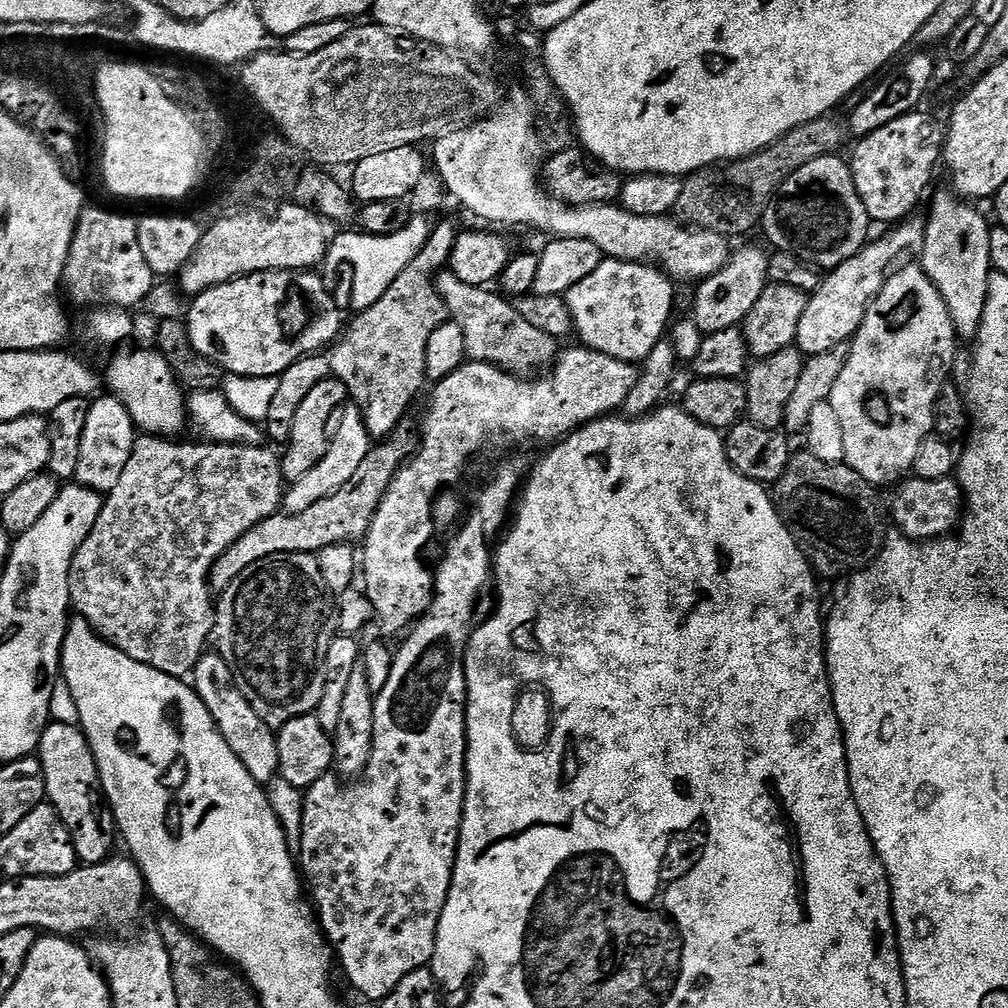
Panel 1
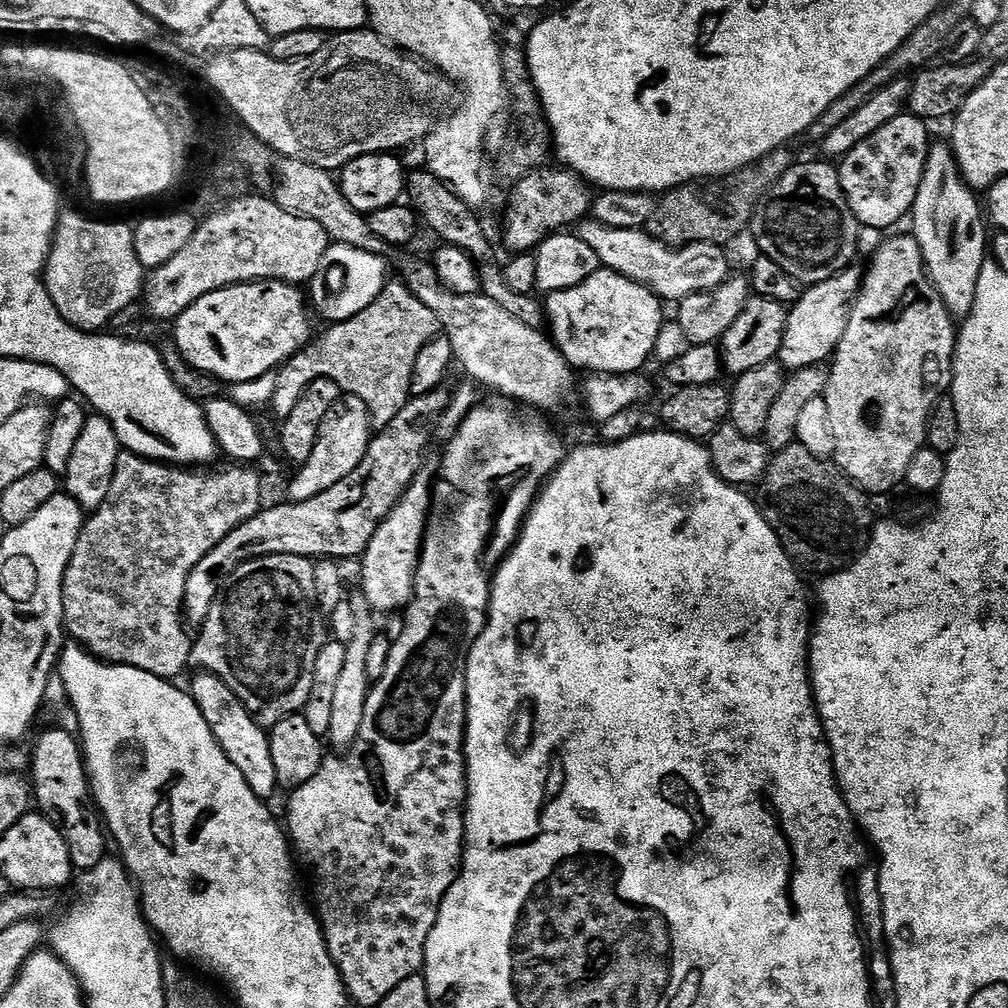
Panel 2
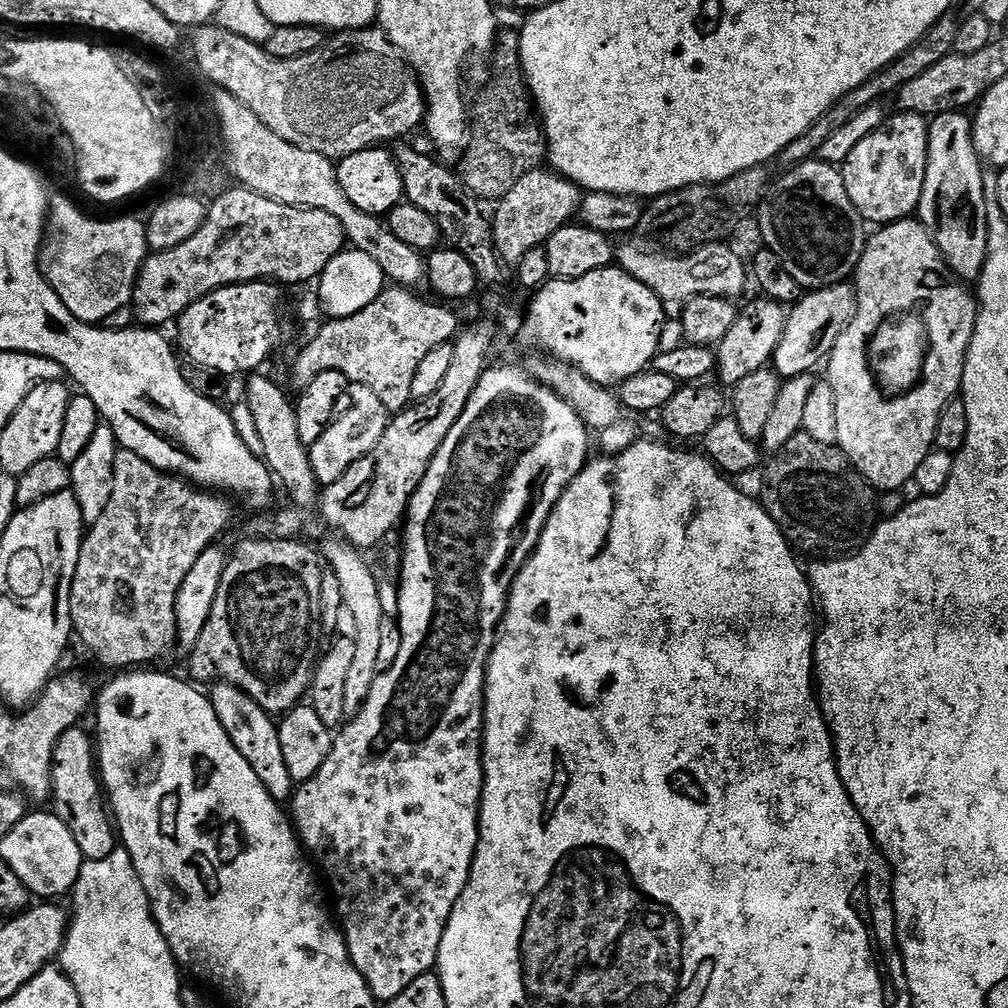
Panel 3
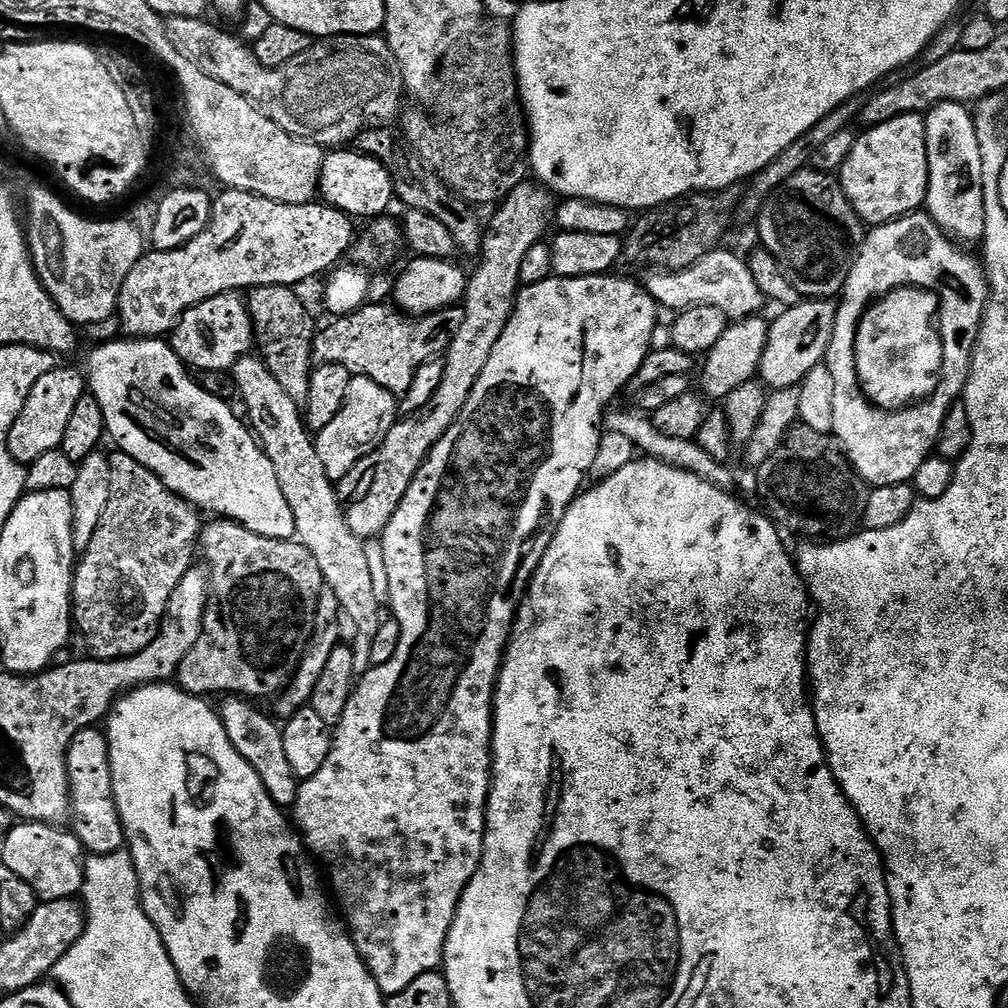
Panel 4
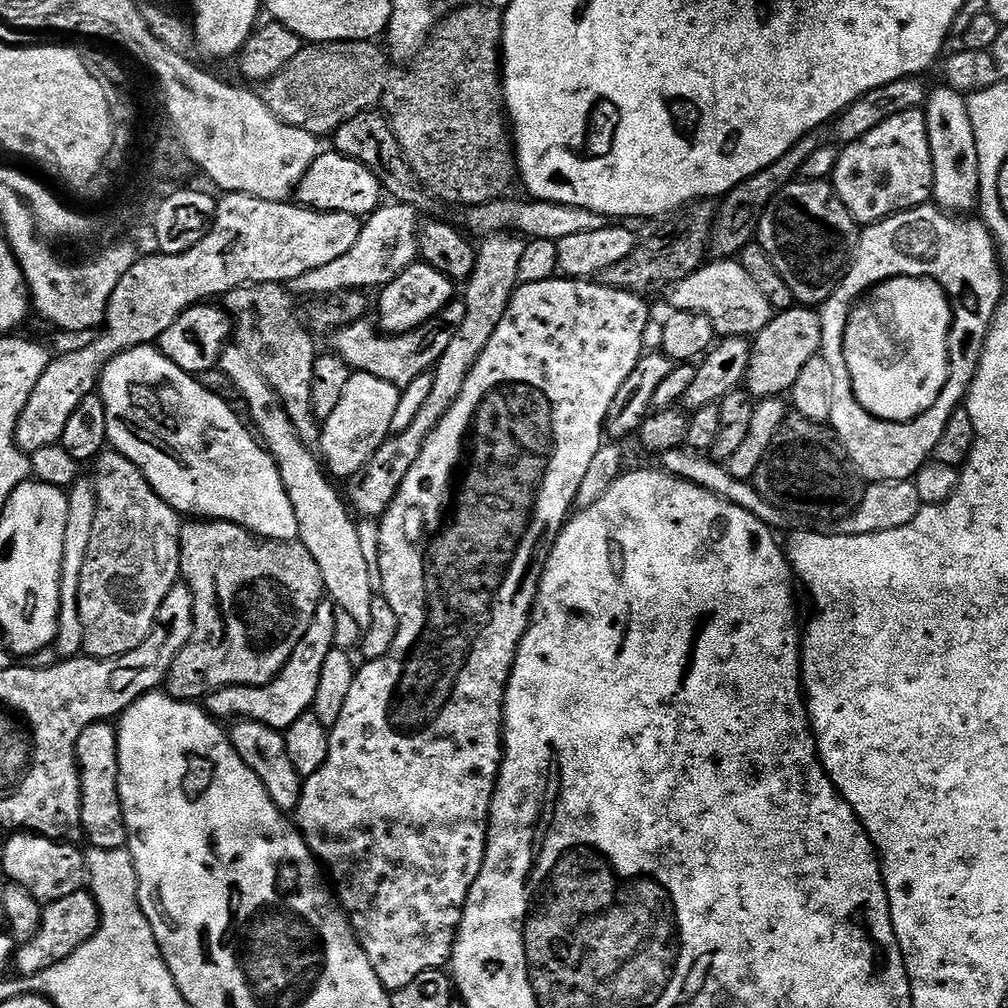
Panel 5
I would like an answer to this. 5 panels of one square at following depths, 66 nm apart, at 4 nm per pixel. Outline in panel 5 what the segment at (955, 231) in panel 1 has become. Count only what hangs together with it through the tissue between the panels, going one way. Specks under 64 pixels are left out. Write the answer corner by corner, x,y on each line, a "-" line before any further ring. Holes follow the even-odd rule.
947,86
933,87
926,101
928,141
934,162
932,194
935,203
949,214
968,214
980,199
978,146
974,146
974,126
970,126
967,99

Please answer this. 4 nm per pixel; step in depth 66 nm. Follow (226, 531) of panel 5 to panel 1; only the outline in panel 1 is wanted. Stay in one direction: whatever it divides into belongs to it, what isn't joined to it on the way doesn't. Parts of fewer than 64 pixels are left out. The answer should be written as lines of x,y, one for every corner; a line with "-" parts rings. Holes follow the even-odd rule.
295,555
290,556
271,556
269,560
258,562
254,566
250,566
236,580
231,581
227,585
228,588
224,592
224,597
219,597
218,603
215,605
216,625
212,628
212,640
214,641
215,651
226,662
226,666
230,666
230,670
236,675
236,684
242,690
242,694
246,698
246,702
250,702
250,706
254,706
254,714
258,714
258,718
262,718
262,722
266,722
266,726
270,726
273,730
279,730
286,722
290,722
299,716
310,716
315,713
317,706
322,702
323,687
316,686
312,688
312,679
316,676
316,671
321,671
322,665
325,663
328,647
333,636
338,632
338,620
334,615
334,604
327,600
329,597
322,591
322,581
308,564
303,564
303,559
297,558

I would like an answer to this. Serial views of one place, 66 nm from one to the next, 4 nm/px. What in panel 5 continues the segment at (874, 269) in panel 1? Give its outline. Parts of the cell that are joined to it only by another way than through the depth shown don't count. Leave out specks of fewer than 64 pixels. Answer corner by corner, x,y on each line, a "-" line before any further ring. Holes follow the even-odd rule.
793,306
784,311
777,311
772,321
751,341
752,353
748,369
744,375
744,384
749,396
783,397
791,393
798,374
806,367
810,358
821,355
822,322
819,311
808,306

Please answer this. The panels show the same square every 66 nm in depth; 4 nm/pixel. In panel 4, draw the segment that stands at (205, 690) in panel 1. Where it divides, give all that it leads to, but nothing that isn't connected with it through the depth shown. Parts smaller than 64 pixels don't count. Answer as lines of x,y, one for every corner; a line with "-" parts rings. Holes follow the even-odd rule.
228,698
224,705
219,705
220,721
224,724
226,734
230,738
230,742
234,746
234,750
238,750
238,754
242,754
242,758
246,758
246,762
250,762
250,766
254,766
254,770
258,774
258,778
262,778
262,786
266,786
266,790
270,794
270,798
281,810
288,810
296,803
296,790
298,781
294,770
290,770
290,762
286,758
286,746
282,746
282,738
284,733
281,725
271,715
263,716
258,709
255,708
255,703
249,702
244,698

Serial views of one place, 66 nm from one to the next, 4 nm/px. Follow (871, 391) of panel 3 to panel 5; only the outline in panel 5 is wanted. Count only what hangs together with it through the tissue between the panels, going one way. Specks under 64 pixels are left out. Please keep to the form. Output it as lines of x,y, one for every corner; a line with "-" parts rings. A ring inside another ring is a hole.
929,202
867,225
860,233
856,254
848,273
844,275
844,281
819,309
822,322
820,346
826,362
830,362
832,352
844,352
840,350
840,332
848,314
848,302
860,290
864,292
862,296
870,300
885,284
893,283
898,278
896,272
903,272
905,276
910,272
928,272
928,276
940,276
940,280
948,284
952,300
956,300
956,332
949,332
952,335
952,348
948,351
952,355
952,373
948,375
942,394
938,394
938,402
934,402
934,406
918,418
892,422
884,420
880,414
874,416
858,404
854,392
850,390
852,374
834,374
836,385
830,424
853,466
865,481
912,480
916,471
933,459
938,438
942,438
942,430
946,430
950,414
965,403
968,388
976,376
992,320
1006,292
1004,280
1000,277
1002,257
996,239
983,220
968,219
972,218
949,214

